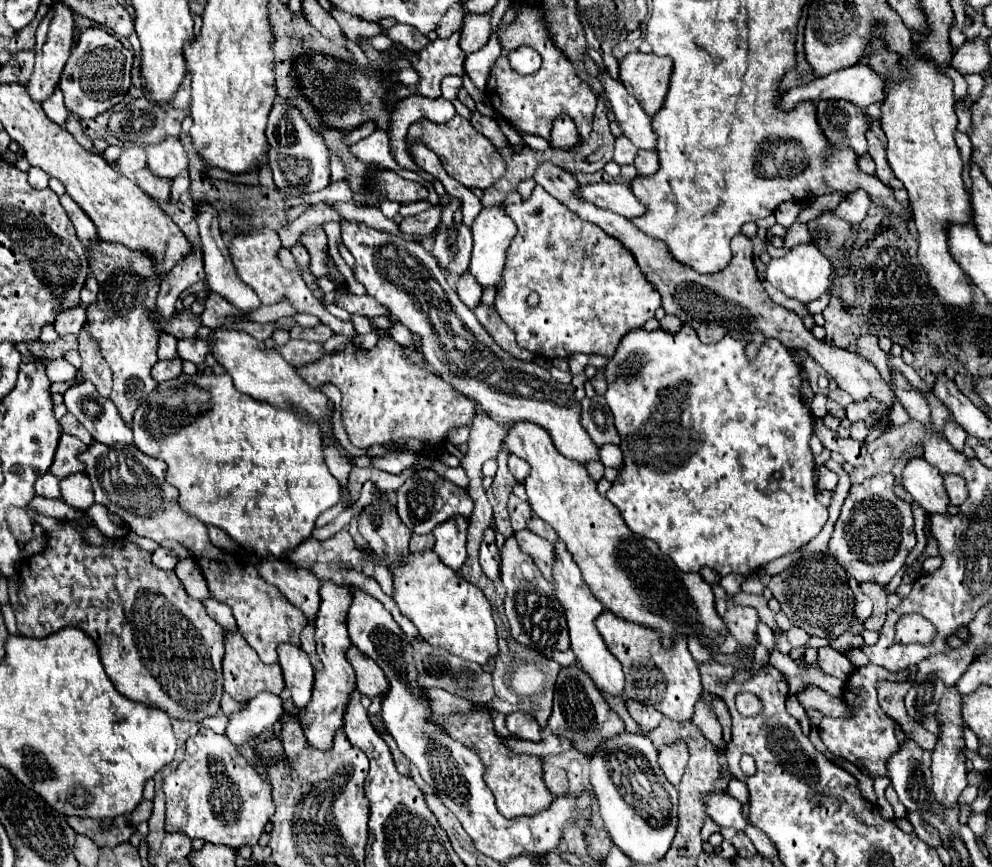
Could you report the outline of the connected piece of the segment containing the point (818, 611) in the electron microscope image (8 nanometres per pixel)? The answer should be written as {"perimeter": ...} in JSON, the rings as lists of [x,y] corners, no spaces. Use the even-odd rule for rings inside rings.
{"perimeter":[[[802,552],[802,558],[784,572],[770,578],[768,588],[780,602],[780,610],[794,626],[800,626],[810,636],[838,638],[850,630],[854,612],[854,594],[848,584],[848,574],[828,554]]]}

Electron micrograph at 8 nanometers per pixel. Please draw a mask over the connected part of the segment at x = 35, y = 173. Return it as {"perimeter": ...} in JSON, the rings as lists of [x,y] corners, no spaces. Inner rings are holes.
{"perimeter":[[[32,166],[32,168],[28,170],[28,184],[30,184],[32,188],[36,188],[36,190],[48,188],[48,176],[46,176],[46,172]]]}

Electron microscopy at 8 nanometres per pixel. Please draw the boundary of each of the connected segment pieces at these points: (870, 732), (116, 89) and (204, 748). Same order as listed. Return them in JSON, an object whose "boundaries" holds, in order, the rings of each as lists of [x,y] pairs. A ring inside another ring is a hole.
{"boundaries":[[[[868,664],[862,668],[856,668],[854,674],[846,680],[844,686],[844,698],[848,704],[854,704],[854,716],[850,720],[834,720],[834,718],[822,718],[818,730],[820,738],[826,744],[826,748],[840,758],[846,758],[848,762],[856,764],[862,772],[868,772],[868,776],[888,776],[886,762],[896,750],[900,748],[896,736],[894,736],[894,724],[892,720],[882,712],[880,704],[876,702],[876,682],[880,678],[888,680],[906,680],[908,672],[888,672],[886,668]]],[[[104,30],[82,32],[82,40],[72,48],[72,56],[66,62],[60,78],[66,108],[78,118],[96,118],[122,102],[130,88],[132,58],[132,52],[126,50],[112,34],[106,34]]],[[[200,728],[200,732],[186,742],[186,754],[180,766],[164,778],[166,794],[165,829],[168,832],[184,832],[190,838],[204,838],[212,844],[224,844],[232,848],[258,844],[266,822],[274,814],[272,784],[238,752],[236,746],[224,734],[216,734],[210,728]]]]}

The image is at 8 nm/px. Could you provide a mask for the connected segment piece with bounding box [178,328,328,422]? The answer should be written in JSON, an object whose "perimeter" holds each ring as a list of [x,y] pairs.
{"perimeter":[[[216,328],[210,332],[210,336],[206,340],[196,338],[196,336],[178,340],[178,352],[180,352],[182,360],[190,360],[194,364],[202,364],[206,354],[212,352],[216,362],[222,364],[226,368],[226,372],[232,376],[234,388],[252,398],[266,400],[280,408],[292,408],[298,412],[306,412],[316,422],[320,422],[320,418],[328,414],[326,394],[320,390],[308,388],[308,384],[304,384],[304,380],[300,380],[300,376],[296,376],[294,366],[290,366],[276,350],[268,350],[264,346],[264,342],[256,342],[256,338],[252,338],[244,330]]]}

